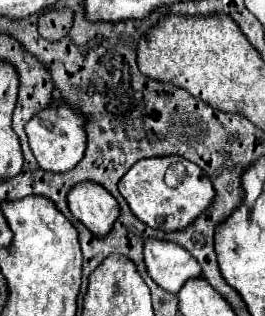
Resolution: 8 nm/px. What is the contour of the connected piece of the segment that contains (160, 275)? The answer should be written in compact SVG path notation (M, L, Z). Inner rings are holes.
M146 240L144 262L150 278L168 294L178 294L190 278L202 276L196 258L174 242Z

